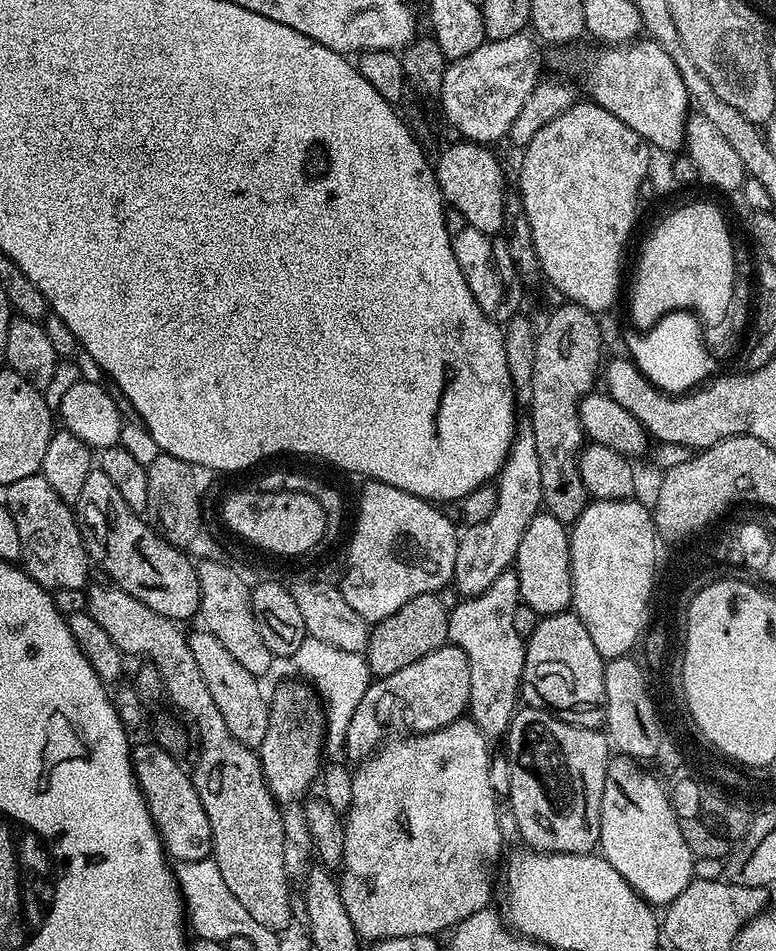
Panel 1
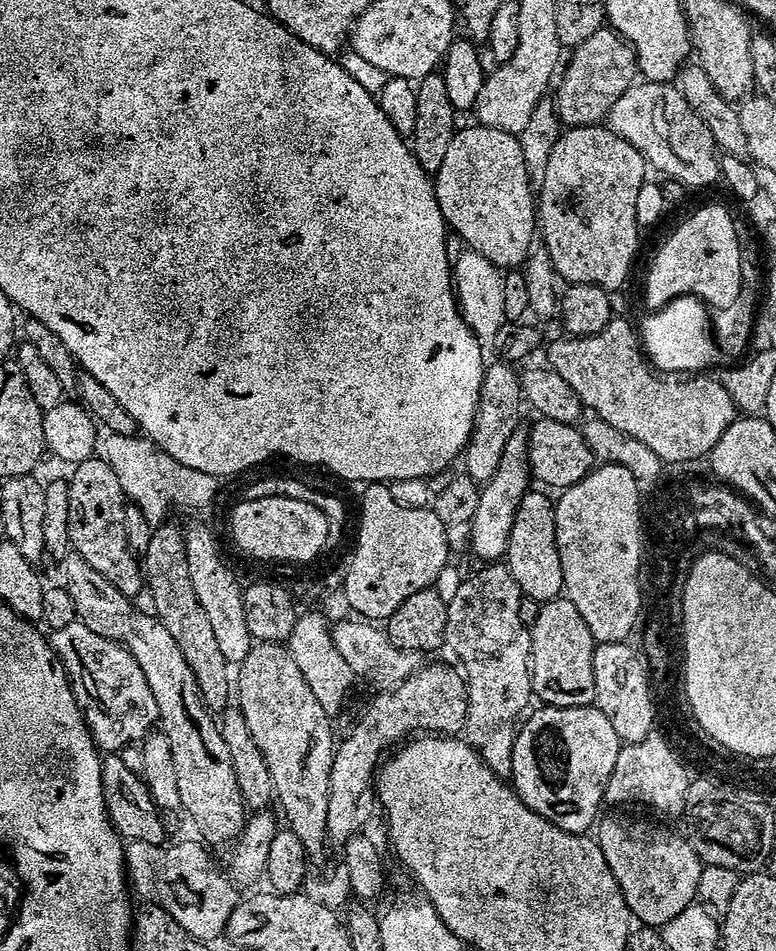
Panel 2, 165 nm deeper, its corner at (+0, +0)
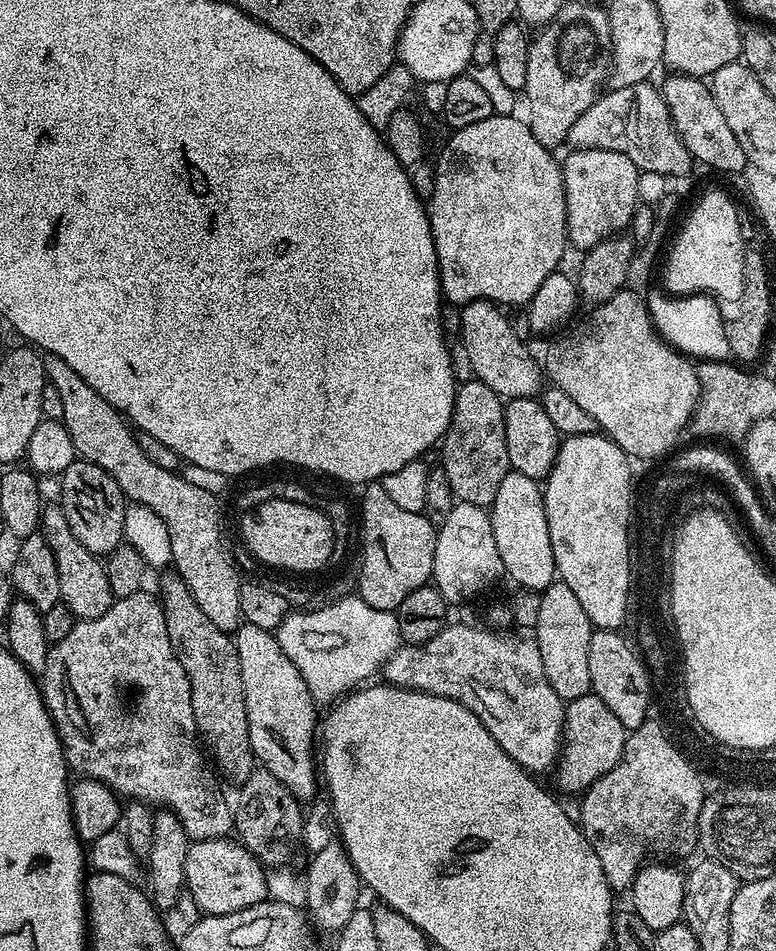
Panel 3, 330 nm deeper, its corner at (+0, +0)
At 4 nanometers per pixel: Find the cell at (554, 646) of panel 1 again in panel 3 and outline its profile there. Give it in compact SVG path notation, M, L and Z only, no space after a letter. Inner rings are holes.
M553 582L549 588L540 592L542 606L538 613L538 626L534 639L538 654L542 654L542 666L554 694L562 701L577 700L592 692L590 682L590 638L594 631L586 610L578 603L574 590L562 582Z

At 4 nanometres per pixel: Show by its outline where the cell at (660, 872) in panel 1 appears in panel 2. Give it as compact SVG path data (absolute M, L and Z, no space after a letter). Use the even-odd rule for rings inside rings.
M606 816L598 824L598 843L622 890L629 913L635 919L637 916L639 923L644 926L662 926L670 922L674 914L686 910L686 906L690 906L697 899L698 878L702 867L700 855L692 849L691 843L679 831L671 827L663 828L662 825L651 824L648 820L631 820L628 816Z

